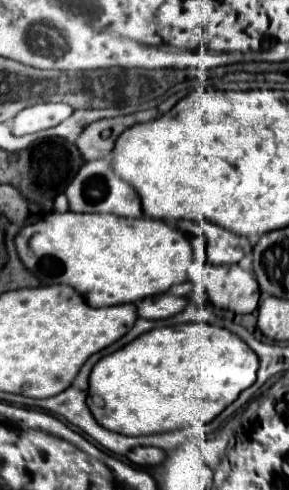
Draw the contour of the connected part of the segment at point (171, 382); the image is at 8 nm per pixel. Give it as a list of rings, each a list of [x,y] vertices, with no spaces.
[[[183,323],[175,327],[157,327],[137,337],[127,347],[103,357],[89,375],[87,407],[95,421],[121,435],[151,435],[175,431],[195,421],[209,423],[257,377],[257,355],[237,335],[223,327],[207,323]]]

